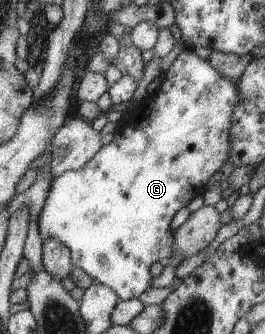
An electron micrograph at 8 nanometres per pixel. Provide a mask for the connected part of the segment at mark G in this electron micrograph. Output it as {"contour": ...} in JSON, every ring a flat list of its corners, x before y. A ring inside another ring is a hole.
{"contour":[[184,48,160,78,157,91,146,94,140,103,142,119,136,120,136,128,118,126,112,141,84,168,53,178,38,217,38,232,43,242,54,239,65,244,72,253,74,267,80,267,93,277,94,283,114,289,122,300,138,299,151,285,150,266,154,262,166,264,173,256,170,222,194,196,204,193,208,180,222,168,224,160,228,160,233,112,241,100,237,84,222,76,210,61,198,58,192,48]]}

